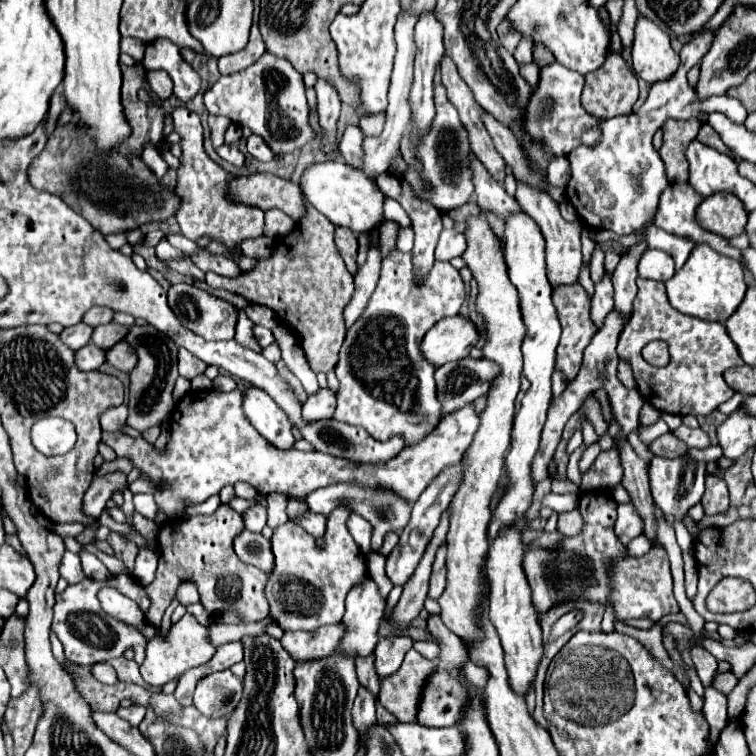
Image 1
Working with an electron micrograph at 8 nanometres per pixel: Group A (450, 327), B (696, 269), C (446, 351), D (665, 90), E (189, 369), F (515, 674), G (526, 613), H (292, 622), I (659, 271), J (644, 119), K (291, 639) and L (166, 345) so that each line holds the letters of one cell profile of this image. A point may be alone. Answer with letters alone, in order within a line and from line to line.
A C
B
D J
E
F G
H
I
K
L

